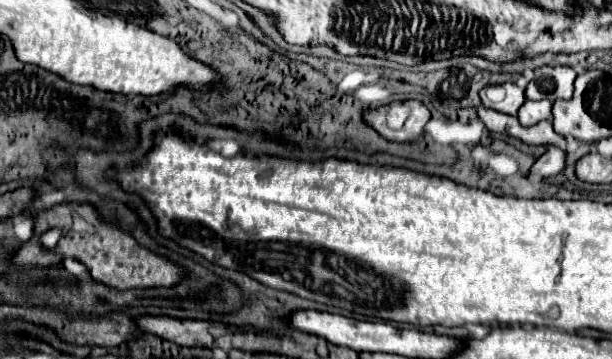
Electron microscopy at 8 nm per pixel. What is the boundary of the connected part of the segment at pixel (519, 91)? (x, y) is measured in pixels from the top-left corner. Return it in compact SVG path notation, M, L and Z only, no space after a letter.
M505 82L505 84L491 86L491 88L483 90L481 92L481 100L483 100L483 106L485 108L491 108L491 110L497 110L497 112L503 112L503 114L517 116L519 106L527 98L525 98L525 90L523 88L519 88L517 84Z

